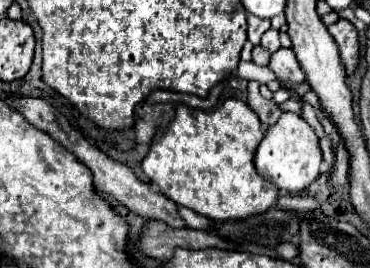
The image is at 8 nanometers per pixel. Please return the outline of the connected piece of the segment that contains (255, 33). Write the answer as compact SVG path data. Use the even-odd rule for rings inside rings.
M247 16L247 22L249 22L249 30L247 30L249 42L259 44L261 36L271 28L269 20L263 20L263 18L257 18L257 16Z

